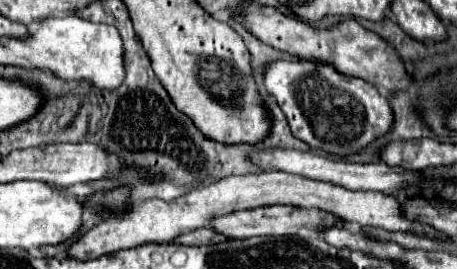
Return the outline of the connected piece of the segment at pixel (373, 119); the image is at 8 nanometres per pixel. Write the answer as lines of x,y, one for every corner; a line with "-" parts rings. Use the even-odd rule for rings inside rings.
275,61
265,69
265,85
283,109
291,133
311,149
337,157
363,151
375,137
387,135
393,125
393,109
375,85
337,73
331,65
315,61

